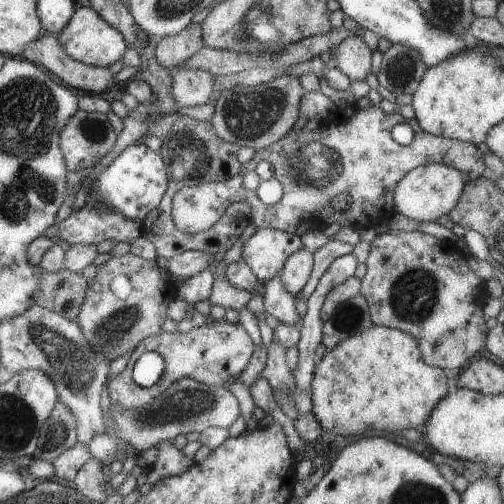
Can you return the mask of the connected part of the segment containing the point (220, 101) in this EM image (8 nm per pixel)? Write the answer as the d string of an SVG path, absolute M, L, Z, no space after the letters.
M284 73L259 85L236 85L223 90L215 101L215 110L210 121L217 135L239 147L249 146L255 149L265 149L285 137L298 120L301 100L307 92L298 79L297 75Z

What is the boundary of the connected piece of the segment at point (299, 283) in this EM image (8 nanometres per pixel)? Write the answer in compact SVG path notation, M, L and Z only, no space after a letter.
M306 247L294 251L280 270L283 285L295 297L308 282L313 269L313 253Z

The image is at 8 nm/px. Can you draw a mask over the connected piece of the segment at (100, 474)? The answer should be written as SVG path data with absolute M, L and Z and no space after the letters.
M91 456L90 460L76 473L71 483L80 494L97 503L104 503L106 499L103 466L104 464L96 457Z

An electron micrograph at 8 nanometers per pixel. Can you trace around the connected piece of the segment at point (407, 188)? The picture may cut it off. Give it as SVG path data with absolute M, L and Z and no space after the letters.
M428 163L413 168L397 182L393 208L396 213L420 222L435 221L439 216L449 214L457 205L465 188L465 180L459 170L440 163Z

